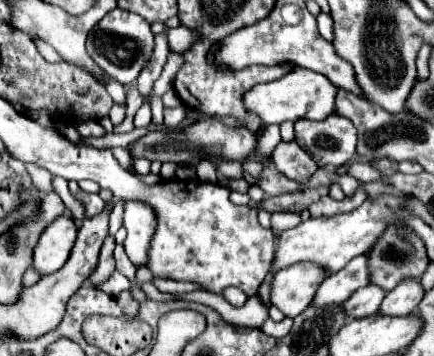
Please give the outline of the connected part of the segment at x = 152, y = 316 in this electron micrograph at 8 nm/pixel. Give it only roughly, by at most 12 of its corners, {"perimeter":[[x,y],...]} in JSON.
{"perimeter":[[145,300],[139,318],[157,334],[157,320],[171,310],[187,308],[187,302]]}

